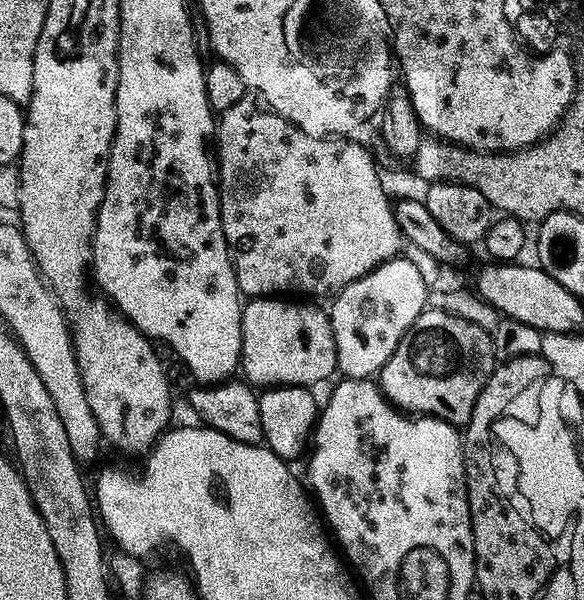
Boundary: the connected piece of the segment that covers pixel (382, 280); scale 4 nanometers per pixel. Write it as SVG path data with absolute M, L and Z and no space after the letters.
M395 259L387 265L381 265L364 279L352 283L333 298L334 309L329 310L332 331L336 335L336 351L338 352L338 373L354 383L366 383L377 378L382 368L396 355L396 347L404 339L404 335L417 323L422 313L427 312L427 301L431 290L426 287L426 277L410 261Z

